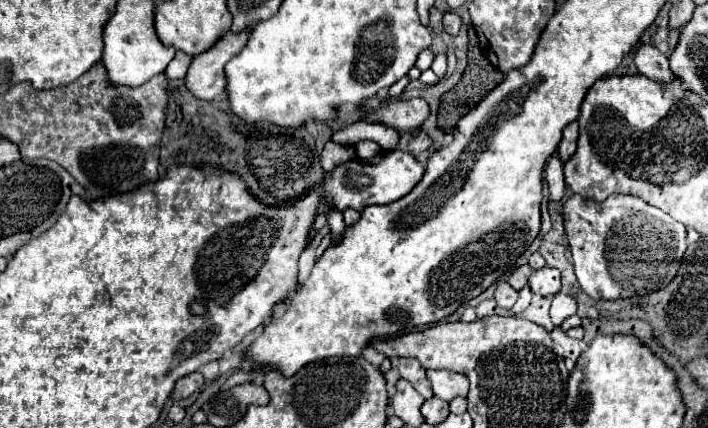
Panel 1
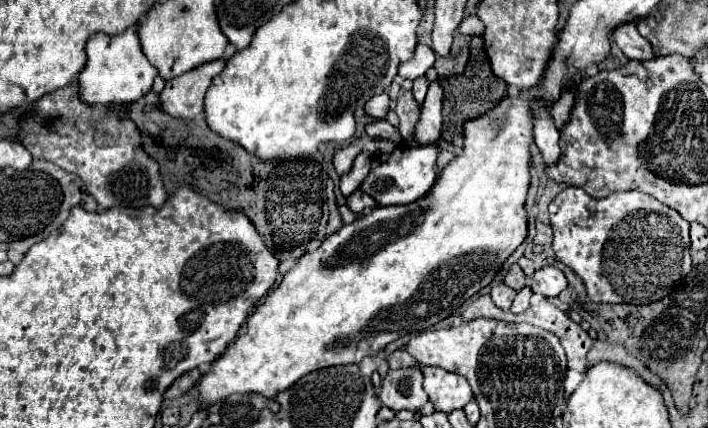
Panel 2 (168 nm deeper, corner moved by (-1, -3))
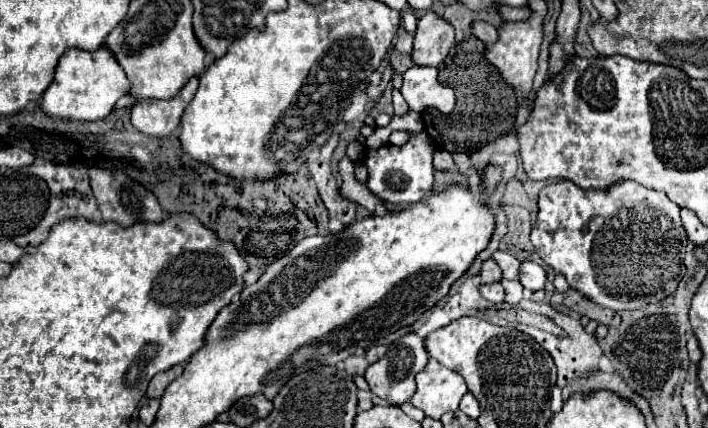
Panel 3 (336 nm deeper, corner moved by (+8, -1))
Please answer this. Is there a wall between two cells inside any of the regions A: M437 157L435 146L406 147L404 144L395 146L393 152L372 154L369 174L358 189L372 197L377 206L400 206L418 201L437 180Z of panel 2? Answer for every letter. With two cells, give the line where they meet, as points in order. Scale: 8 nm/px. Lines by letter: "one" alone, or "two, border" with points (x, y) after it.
A: one

